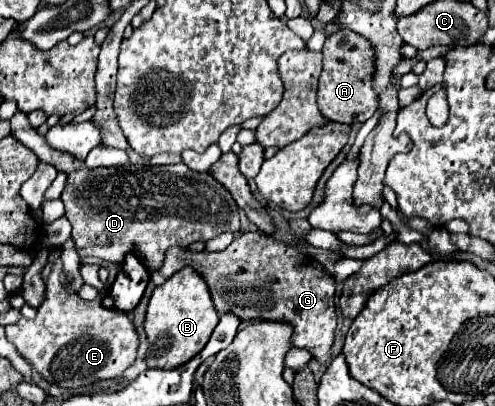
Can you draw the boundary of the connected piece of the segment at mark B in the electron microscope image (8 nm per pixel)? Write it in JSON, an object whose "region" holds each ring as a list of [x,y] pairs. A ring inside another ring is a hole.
{"region":[[[184,266],[184,270],[176,272],[152,292],[144,322],[144,330],[150,340],[150,348],[146,352],[148,368],[174,368],[188,362],[206,346],[216,324],[218,312],[212,306],[206,278],[202,278],[202,274],[198,274],[190,266]]]}

